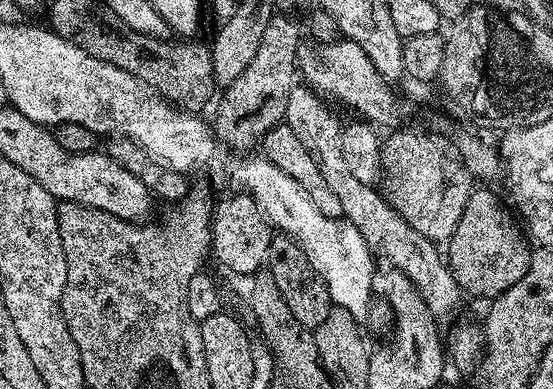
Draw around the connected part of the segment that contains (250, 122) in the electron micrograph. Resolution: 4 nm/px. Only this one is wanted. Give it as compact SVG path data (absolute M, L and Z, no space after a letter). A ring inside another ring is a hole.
M275 18L269 23L259 42L259 54L251 58L251 66L247 66L247 70L243 70L243 74L239 74L239 78L235 78L235 82L220 93L221 105L217 108L215 135L222 145L230 149L252 149L249 148L252 144L254 147L275 125L284 121L287 98L295 87L296 80L293 79L299 76L297 50L302 43L301 32L303 36L302 25L300 28L289 19L293 18Z

